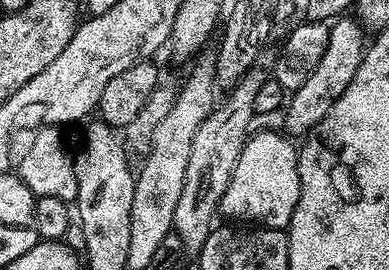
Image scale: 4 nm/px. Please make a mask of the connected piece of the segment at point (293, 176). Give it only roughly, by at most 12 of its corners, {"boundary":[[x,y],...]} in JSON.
{"boundary":[[251,134],[221,214],[289,228],[300,201],[298,147]]}

